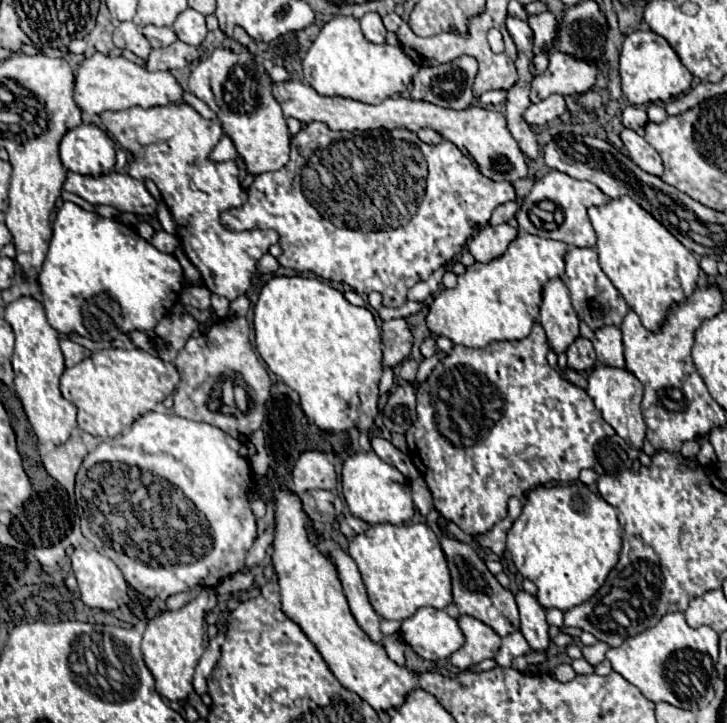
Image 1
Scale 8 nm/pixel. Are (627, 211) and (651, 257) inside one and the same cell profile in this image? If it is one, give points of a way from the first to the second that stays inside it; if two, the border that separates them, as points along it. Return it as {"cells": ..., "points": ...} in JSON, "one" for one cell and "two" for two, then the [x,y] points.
{"cells":"one","points":[[634,255]]}

